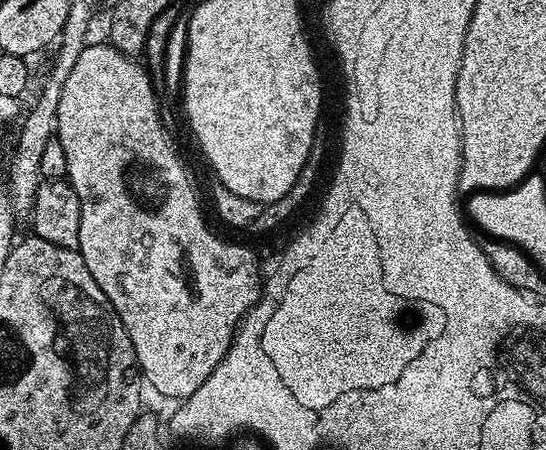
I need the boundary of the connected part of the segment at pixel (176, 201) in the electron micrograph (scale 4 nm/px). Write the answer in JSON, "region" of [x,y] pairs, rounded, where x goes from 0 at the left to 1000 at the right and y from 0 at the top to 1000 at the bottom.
{"region":[[[163,96],[141,122],[141,140],[134,140],[134,158],[126,158],[126,176],[119,176],[119,193],[112,193],[112,229],[104,229],[104,264],[101,296],[112,327],[119,327],[123,356],[121,400],[128,402],[134,424],[141,424],[141,442],[148,442],[148,522],[145,524],[145,564],[156,576],[156,593],[163,593],[163,611],[178,620],[178,638],[192,647],[200,673],[211,684],[211,696],[222,709],[236,753],[244,762],[244,780],[253,827],[264,849],[277,853],[299,882],[328,882],[341,887],[383,842],[383,833],[405,807],[408,791],[419,780],[423,760],[430,753],[430,733],[438,729],[452,693],[467,680],[478,658],[478,616],[474,624],[474,580],[460,553],[445,544],[429,544],[423,536],[407,536],[390,511],[379,502],[372,484],[372,464],[364,458],[364,438],[335,378],[335,358],[321,342],[306,296],[299,289],[299,269],[291,262],[291,224],[284,218],[286,191],[275,162],[253,133],[214,113],[200,96],[174,100]]]}

